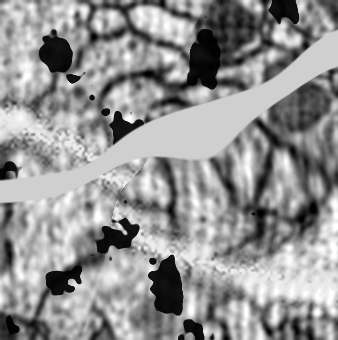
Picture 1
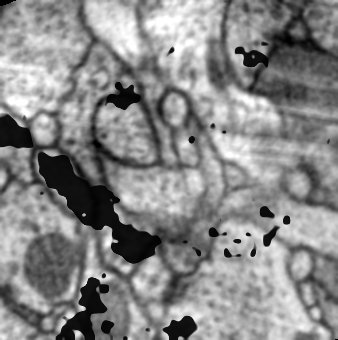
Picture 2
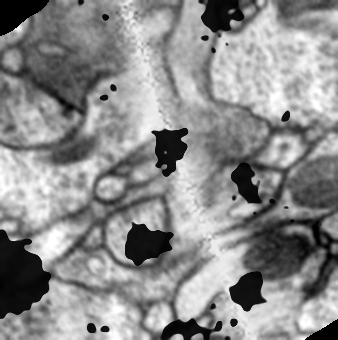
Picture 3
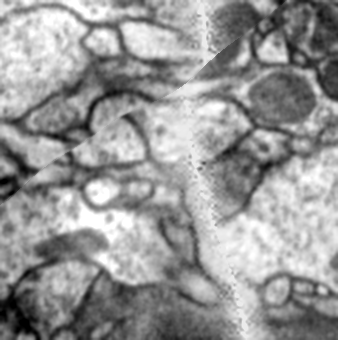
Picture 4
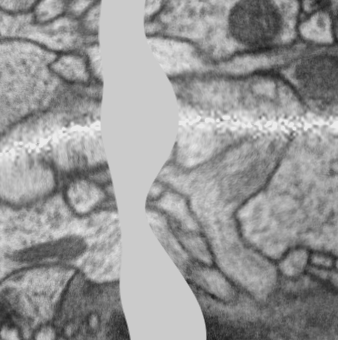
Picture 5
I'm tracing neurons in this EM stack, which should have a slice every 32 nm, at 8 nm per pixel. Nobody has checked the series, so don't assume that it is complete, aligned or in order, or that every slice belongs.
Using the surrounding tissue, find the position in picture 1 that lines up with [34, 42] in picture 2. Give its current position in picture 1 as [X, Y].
[15, 44]

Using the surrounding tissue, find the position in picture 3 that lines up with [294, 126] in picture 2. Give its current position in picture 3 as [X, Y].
[108, 58]

